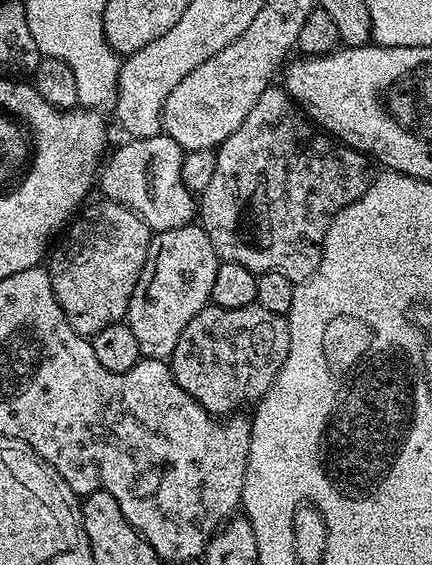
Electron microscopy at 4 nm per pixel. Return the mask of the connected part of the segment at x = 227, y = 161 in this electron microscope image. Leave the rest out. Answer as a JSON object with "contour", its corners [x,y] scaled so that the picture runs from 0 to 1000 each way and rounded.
{"contour":[[[655,154],[606,161],[606,175],[560,211],[560,225],[505,258],[498,274],[495,312],[458,349],[458,396],[486,416],[495,444],[512,462],[560,465],[595,487],[644,480],[678,501],[715,497],[736,480],[769,389],[852,336],[866,312],[852,301],[854,280],[734,227]]]}

